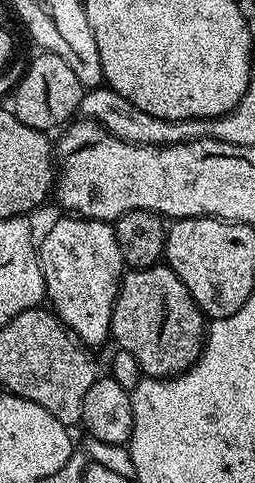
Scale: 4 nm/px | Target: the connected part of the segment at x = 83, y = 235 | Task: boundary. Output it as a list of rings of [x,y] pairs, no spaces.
[[[72,214],[62,215],[62,220],[57,220],[45,232],[45,237],[40,237],[39,240],[39,259],[41,262],[41,273],[45,275],[45,294],[48,303],[51,305],[51,310],[60,318],[65,324],[65,327],[86,346],[94,346],[93,344],[101,344],[104,340],[110,339],[111,333],[109,327],[111,326],[111,318],[113,317],[113,307],[115,306],[115,298],[117,291],[121,285],[121,278],[123,275],[123,261],[121,259],[121,251],[119,250],[119,242],[117,241],[117,233],[112,223],[104,220],[82,220]]]

